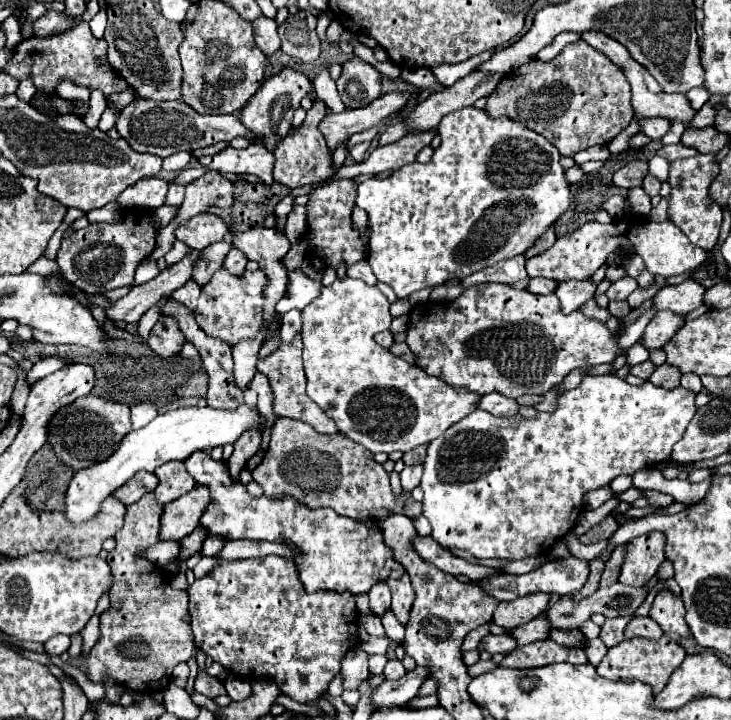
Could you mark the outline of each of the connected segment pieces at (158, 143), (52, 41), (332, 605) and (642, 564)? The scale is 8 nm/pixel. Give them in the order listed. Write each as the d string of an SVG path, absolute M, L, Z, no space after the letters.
M137 98L133 104L123 108L117 116L115 128L121 138L129 142L129 146L135 152L145 152L145 154L155 154L155 156L171 156L175 152L187 150L193 152L203 146L211 146L219 140L231 142L233 138L247 138L249 142L257 142L257 134L247 130L235 114L225 114L225 116L203 116L197 114L191 106L185 102L155 102L155 100L143 100Z
M79 22L73 30L67 30L59 36L49 36L49 38L31 36L31 38L19 42L15 46L13 54L15 56L5 66L5 72L9 72L17 80L31 76L41 94L53 94L59 78L71 78L73 82L77 82L81 86L87 86L87 88L99 88L99 90L103 90L105 96L131 88L109 66L109 62L107 62L107 42L105 40L95 40L91 36L89 24L85 24L85 22Z
M267 556L259 560L223 562L209 576L195 580L187 596L195 642L209 658L239 678L273 678L283 694L297 702L315 700L327 692L329 682L341 668L343 656L357 644L355 598L347 592L339 594L333 590L305 592L291 558Z
M649 532L627 542L619 582L649 582L665 560L665 542L659 532Z

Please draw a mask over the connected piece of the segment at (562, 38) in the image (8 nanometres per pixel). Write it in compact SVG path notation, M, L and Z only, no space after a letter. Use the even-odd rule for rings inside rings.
M561 32L559 36L555 36L555 40L553 40L549 46L545 46L545 48L537 54L537 60L549 62L549 60L555 58L569 42L577 42L579 38L581 38L581 34L577 34L577 32Z

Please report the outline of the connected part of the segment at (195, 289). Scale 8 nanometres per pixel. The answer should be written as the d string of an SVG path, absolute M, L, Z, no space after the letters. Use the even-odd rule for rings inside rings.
M190 279L184 286L175 290L171 297L194 311L197 307L200 293L201 287L193 279Z

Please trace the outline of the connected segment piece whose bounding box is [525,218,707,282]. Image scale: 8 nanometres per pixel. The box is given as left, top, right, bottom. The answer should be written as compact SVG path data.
M623 218L615 220L611 224L599 224L599 222L587 222L583 228L577 228L575 232L561 236L555 240L555 244L539 254L527 260L525 268L527 274L541 276L541 278L551 278L555 282L565 282L565 280L587 280L593 276L593 272L605 264L607 256L611 252L623 250L627 254L639 254L651 274L661 274L663 278L683 274L695 266L699 266L705 258L707 252L699 250L689 242L689 238L673 226L673 222L645 222L641 218Z

